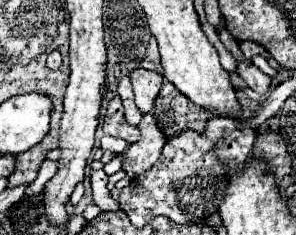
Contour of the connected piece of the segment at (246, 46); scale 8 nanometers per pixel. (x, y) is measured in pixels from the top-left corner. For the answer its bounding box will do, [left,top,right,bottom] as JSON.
[239,41,264,62]

